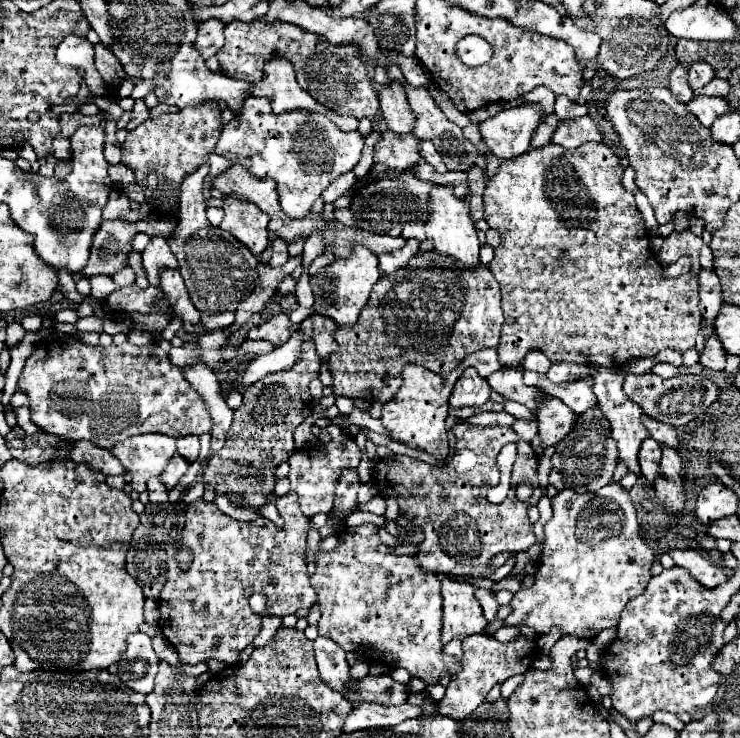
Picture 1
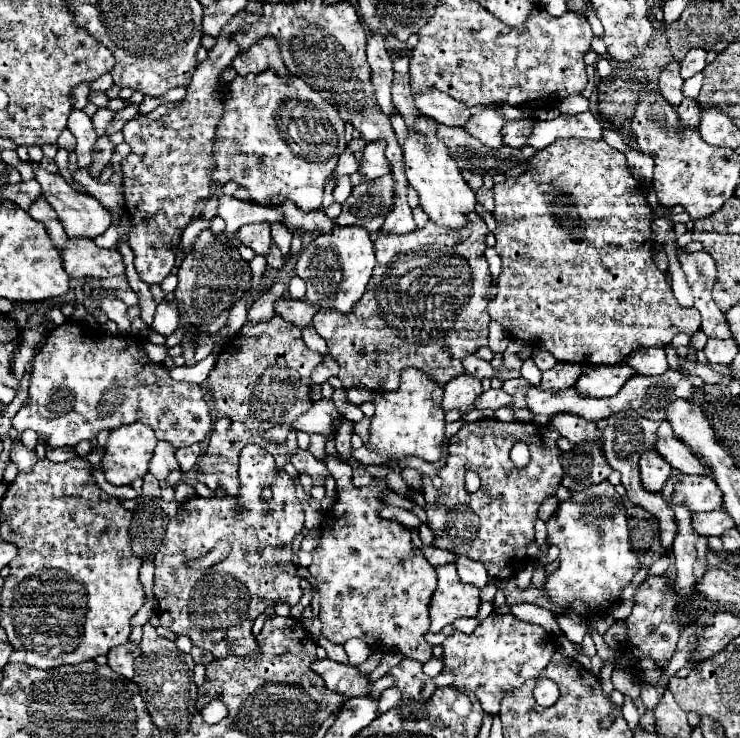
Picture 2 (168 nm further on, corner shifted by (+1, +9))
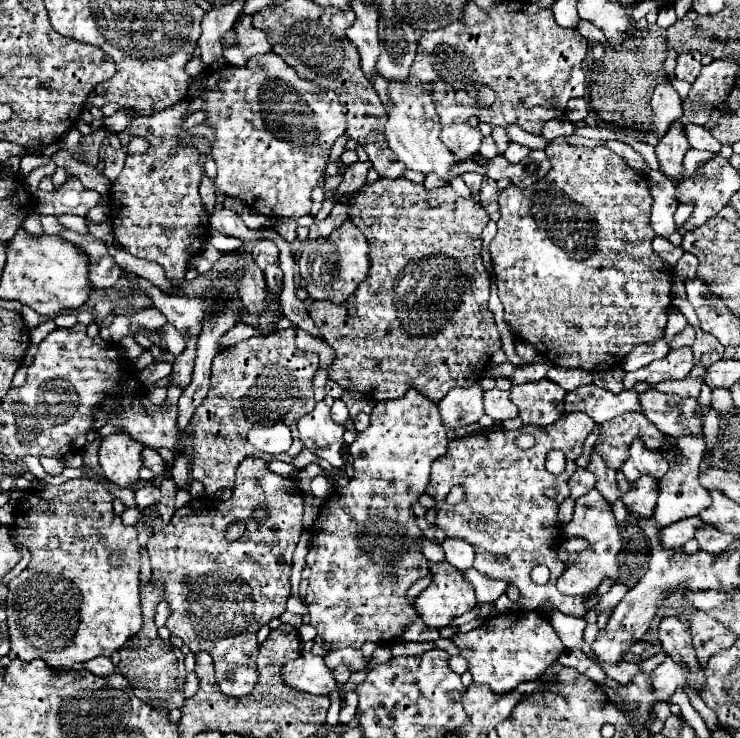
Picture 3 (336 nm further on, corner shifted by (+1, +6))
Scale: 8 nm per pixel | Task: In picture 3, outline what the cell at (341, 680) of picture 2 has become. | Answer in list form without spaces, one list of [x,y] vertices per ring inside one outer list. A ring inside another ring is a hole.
[[[303,653],[299,659],[285,663],[283,679],[301,691],[311,695],[329,695],[337,689],[337,679],[333,671],[325,665],[323,657],[313,653]]]

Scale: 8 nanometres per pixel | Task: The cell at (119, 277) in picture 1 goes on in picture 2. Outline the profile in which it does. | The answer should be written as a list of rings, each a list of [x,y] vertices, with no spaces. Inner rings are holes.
[[[67,240],[63,246],[63,268],[71,278],[111,278],[125,272],[121,254],[99,248],[93,240]]]

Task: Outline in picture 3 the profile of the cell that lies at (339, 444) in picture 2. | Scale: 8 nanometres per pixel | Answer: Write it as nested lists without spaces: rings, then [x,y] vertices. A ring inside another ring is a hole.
[[[337,399],[337,401],[333,403],[331,415],[333,415],[333,419],[335,419],[339,425],[345,425],[345,423],[349,421],[349,411],[347,411],[347,407],[345,407],[345,403],[343,403],[341,399]]]

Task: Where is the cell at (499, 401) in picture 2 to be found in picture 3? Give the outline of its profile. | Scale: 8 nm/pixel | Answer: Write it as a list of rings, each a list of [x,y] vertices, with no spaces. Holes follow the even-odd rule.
[[[497,387],[491,391],[485,391],[483,395],[485,401],[485,413],[489,417],[493,417],[495,421],[505,421],[505,419],[513,419],[519,415],[517,407],[511,403],[509,399],[509,391],[499,391]]]

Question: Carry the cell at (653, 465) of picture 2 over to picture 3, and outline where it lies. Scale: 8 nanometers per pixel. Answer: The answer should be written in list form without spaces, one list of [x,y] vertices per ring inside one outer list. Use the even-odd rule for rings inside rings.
[[[641,475],[635,483],[631,483],[631,489],[621,497],[625,507],[629,509],[631,523],[637,523],[639,517],[651,517],[655,509],[655,501],[659,495],[659,481],[651,475]]]

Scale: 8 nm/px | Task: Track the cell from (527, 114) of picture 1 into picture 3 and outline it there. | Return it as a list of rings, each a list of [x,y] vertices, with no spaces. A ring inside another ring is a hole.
[[[459,123],[459,125],[445,125],[441,129],[441,141],[453,151],[453,155],[463,161],[479,151],[483,143],[483,135],[477,125]]]

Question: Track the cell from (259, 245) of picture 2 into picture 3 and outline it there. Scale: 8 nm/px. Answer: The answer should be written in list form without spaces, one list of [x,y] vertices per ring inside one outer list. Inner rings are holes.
[[[259,239],[259,241],[255,241],[251,255],[253,255],[253,261],[261,269],[265,269],[267,265],[279,261],[279,249],[277,249],[277,245],[271,239]]]

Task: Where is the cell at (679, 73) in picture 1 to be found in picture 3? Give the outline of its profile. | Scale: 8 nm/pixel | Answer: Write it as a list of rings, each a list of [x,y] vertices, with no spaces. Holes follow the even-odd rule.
[[[671,79],[661,81],[655,87],[655,93],[651,97],[651,107],[653,107],[653,133],[661,139],[667,131],[667,127],[675,121],[681,119],[683,115],[683,101],[675,87],[671,85]]]

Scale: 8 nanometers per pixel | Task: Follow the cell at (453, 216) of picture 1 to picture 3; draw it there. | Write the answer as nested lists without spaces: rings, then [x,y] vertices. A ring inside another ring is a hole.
[[[389,83],[389,103],[387,103],[387,115],[389,115],[389,121],[385,125],[385,135],[387,135],[387,141],[389,141],[389,147],[391,151],[399,157],[401,163],[405,163],[407,169],[413,169],[413,171],[421,171],[421,173],[437,173],[445,183],[449,183],[455,175],[453,175],[453,167],[459,163],[455,159],[455,155],[441,143],[439,139],[439,133],[441,133],[441,123],[439,123],[439,115],[433,107],[433,101],[431,101],[431,95],[429,95],[431,87],[409,87],[405,83]]]

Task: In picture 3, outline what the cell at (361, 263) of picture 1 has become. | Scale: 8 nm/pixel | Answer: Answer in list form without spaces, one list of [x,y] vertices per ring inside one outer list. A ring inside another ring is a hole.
[[[347,219],[327,239],[307,241],[297,263],[301,269],[301,277],[305,279],[305,289],[311,299],[327,299],[335,305],[341,305],[347,301],[349,295],[357,291],[357,287],[369,275],[369,267],[371,267],[369,243],[363,237],[363,233],[355,227],[355,223]]]

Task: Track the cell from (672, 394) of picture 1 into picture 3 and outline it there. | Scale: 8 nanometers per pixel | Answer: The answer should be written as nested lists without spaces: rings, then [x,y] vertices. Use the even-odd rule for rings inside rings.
[[[593,383],[581,385],[579,389],[567,393],[563,405],[565,405],[563,415],[569,415],[571,411],[581,411],[587,413],[595,423],[605,423],[623,413],[643,411],[639,403],[639,395],[635,391],[623,391],[615,395]]]

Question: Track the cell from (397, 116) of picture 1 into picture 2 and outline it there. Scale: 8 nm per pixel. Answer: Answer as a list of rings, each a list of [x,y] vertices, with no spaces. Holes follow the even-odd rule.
[[[373,32],[367,38],[367,60],[371,66],[371,84],[375,88],[375,98],[383,114],[391,116],[391,82],[393,82],[393,66],[391,58],[385,50],[385,38],[379,32]]]

